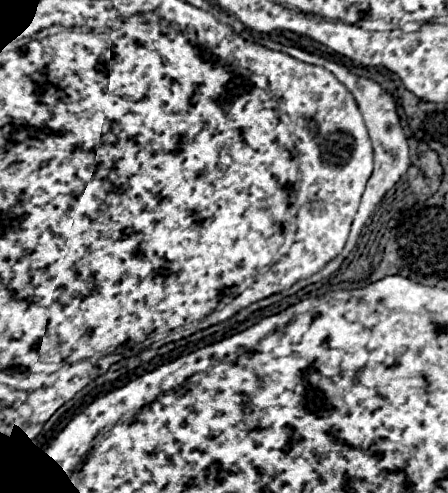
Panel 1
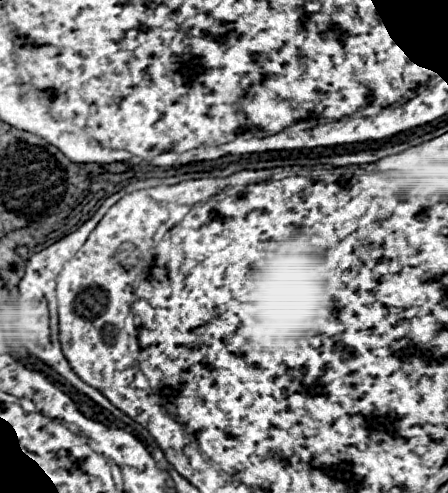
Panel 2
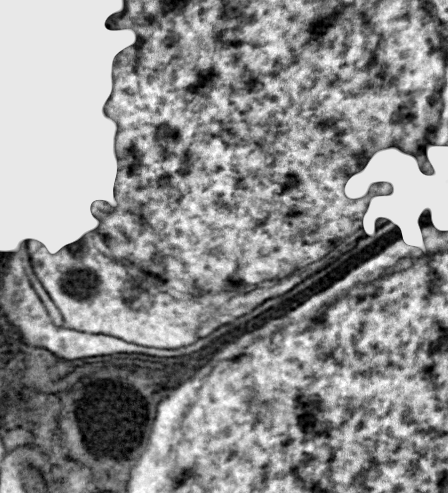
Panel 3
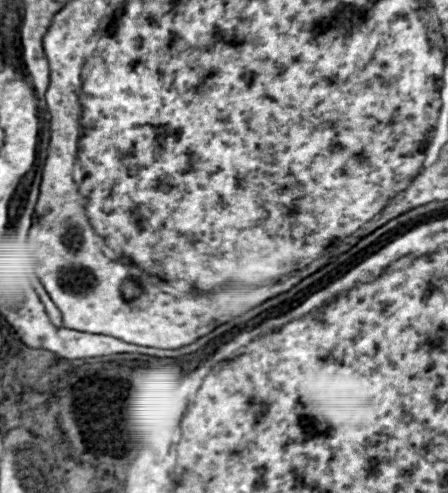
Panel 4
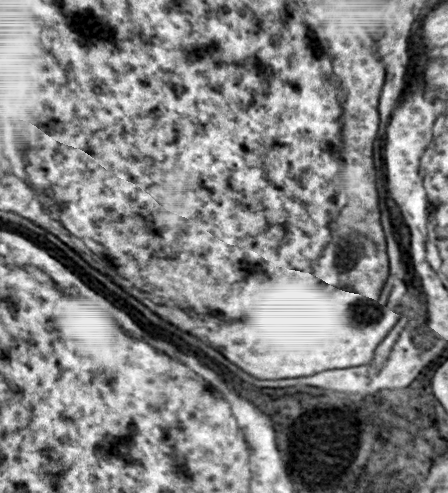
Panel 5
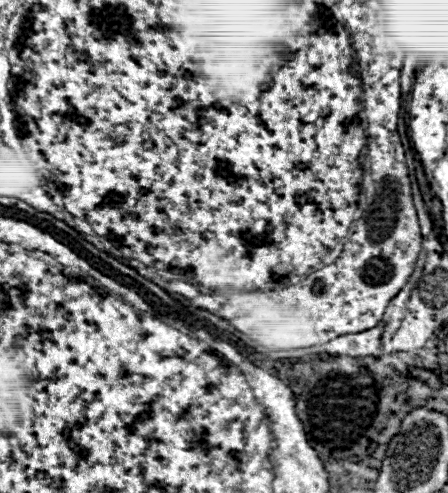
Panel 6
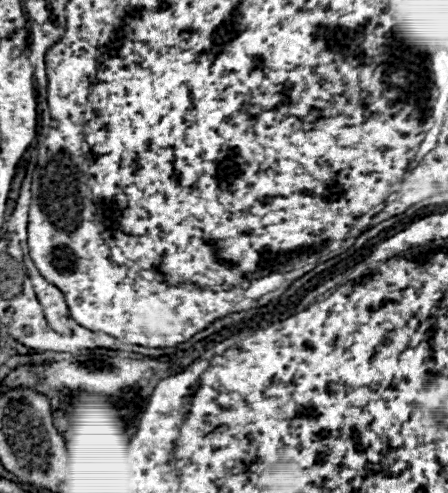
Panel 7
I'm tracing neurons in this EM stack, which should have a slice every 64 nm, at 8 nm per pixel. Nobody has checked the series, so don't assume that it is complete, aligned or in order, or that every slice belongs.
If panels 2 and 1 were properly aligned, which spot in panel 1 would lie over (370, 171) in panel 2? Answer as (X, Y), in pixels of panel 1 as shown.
(110, 354)

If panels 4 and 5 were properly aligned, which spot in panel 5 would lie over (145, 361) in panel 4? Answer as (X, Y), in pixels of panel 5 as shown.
(288, 392)

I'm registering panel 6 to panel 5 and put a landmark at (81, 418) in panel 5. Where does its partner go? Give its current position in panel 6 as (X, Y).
(98, 401)

